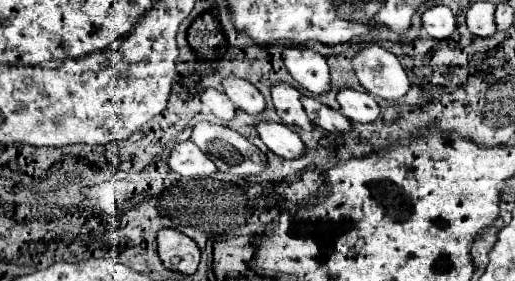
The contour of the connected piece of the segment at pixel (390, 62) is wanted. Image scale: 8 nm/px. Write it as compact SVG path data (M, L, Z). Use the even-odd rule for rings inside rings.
M369 46L361 50L355 56L353 66L361 86L377 98L399 100L411 88L407 72L399 64L397 56L381 46Z

